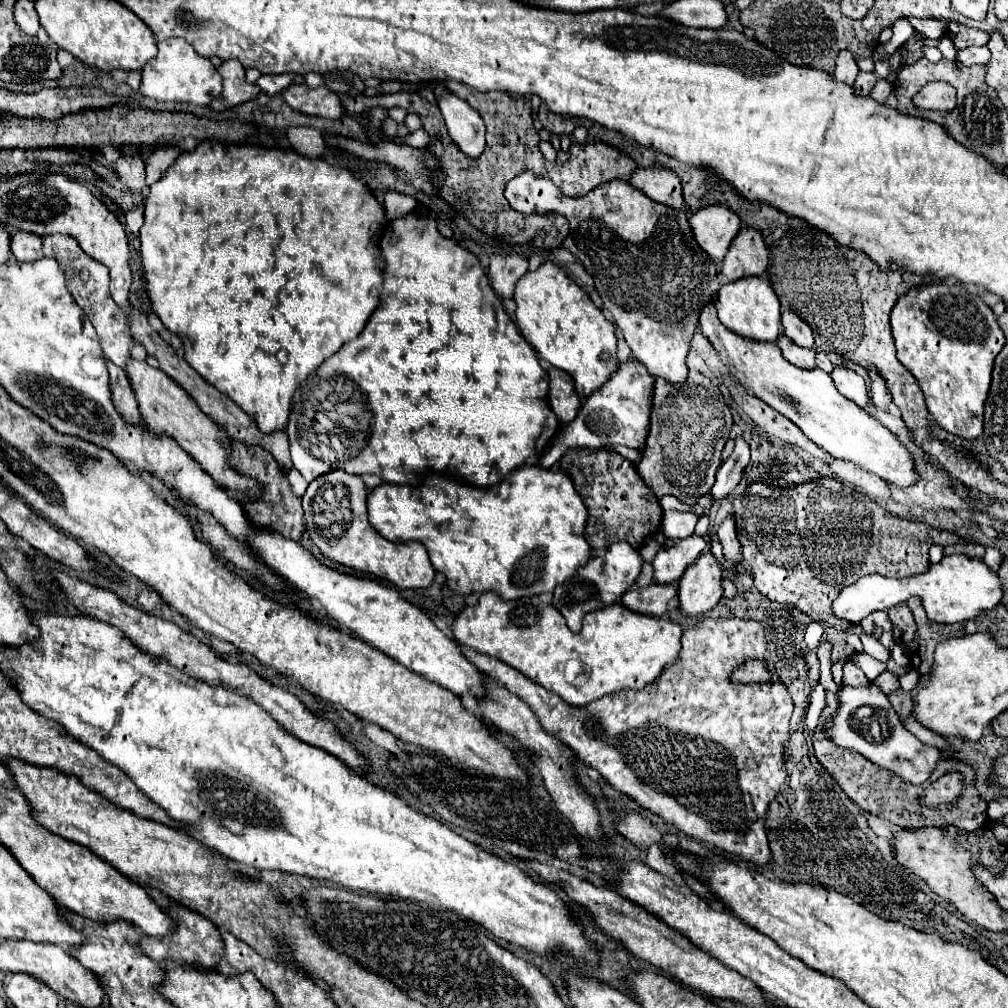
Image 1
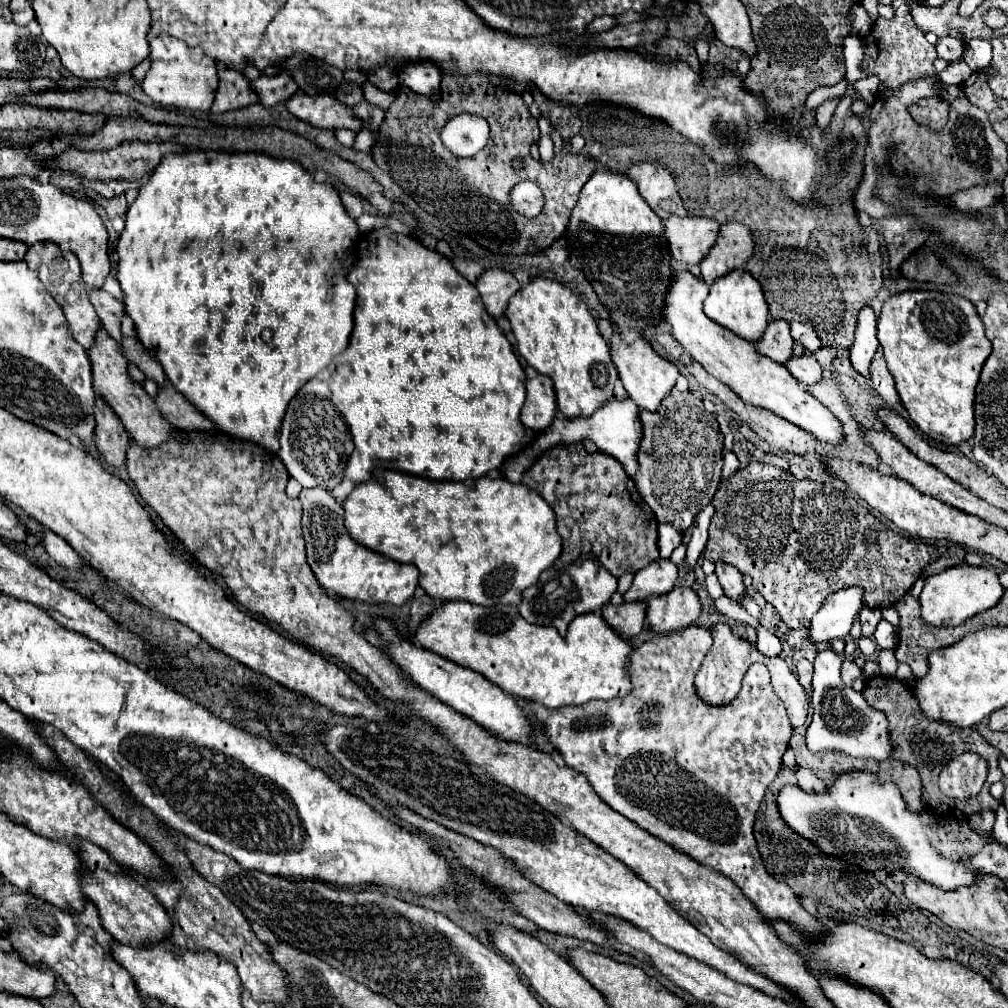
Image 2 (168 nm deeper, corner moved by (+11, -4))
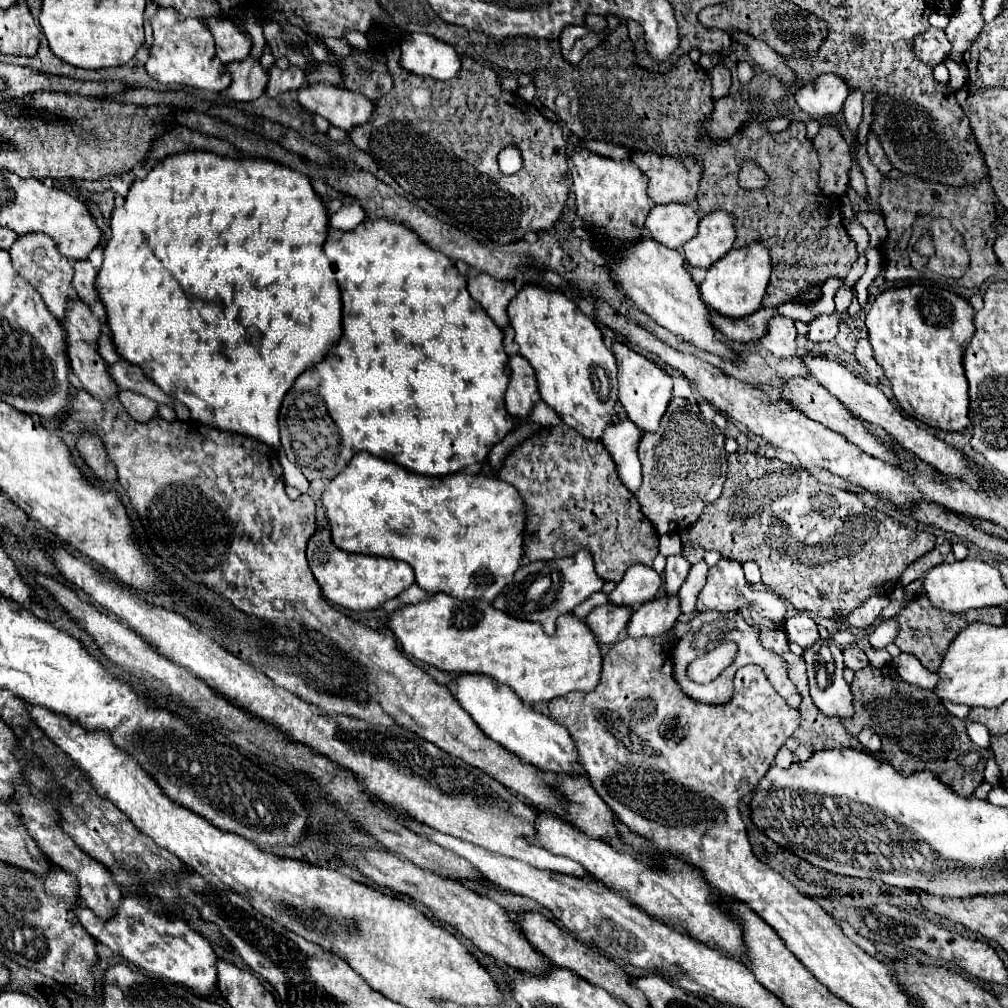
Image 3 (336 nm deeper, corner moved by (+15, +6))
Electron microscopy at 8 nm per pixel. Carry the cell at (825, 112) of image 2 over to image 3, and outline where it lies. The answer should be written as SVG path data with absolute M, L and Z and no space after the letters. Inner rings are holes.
M822 126L820 132L812 138L812 144L820 160L820 190L824 194L844 196L852 168L850 146L834 126Z

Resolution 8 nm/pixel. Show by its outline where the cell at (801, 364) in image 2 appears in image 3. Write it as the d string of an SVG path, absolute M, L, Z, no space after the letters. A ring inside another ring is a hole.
M776 316L768 326L768 334L760 340L760 344L770 350L778 358L796 356L796 328L790 318Z

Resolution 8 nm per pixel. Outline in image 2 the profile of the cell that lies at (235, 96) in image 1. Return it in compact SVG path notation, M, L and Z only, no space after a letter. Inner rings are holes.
M232 68L220 72L220 86L212 104L212 112L220 114L228 110L238 110L254 102L258 102L256 94L250 90L250 80L242 72L236 72Z

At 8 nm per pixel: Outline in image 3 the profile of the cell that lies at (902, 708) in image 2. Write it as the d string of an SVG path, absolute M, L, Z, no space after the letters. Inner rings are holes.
M886 664L882 668L866 666L856 670L852 694L856 718L852 718L852 722L844 722L852 736L866 726L872 728L882 738L882 752L886 754L888 762L900 770L900 774L910 776L914 772L928 770L956 790L958 796L972 798L976 786L984 782L982 772L946 772L946 758L956 758L966 750L974 750L976 744L968 738L962 720L946 712L946 706L934 696L932 690L924 690L900 680L894 664Z

